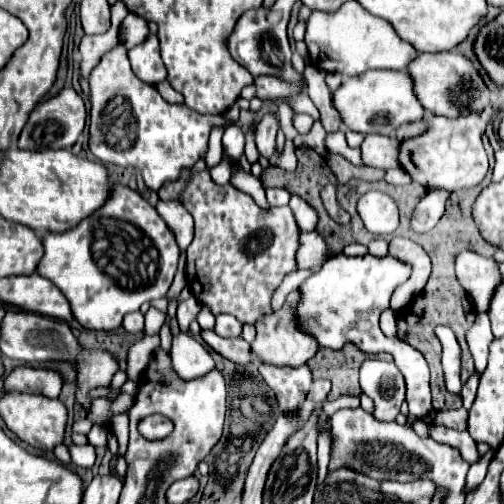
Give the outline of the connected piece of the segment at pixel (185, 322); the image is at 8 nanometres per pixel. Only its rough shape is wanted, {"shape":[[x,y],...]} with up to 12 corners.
{"shape":[[195,296],[179,302],[177,320],[183,332],[197,318],[201,302]]}

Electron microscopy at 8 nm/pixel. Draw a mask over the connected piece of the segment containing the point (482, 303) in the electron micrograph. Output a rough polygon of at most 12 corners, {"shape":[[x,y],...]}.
{"shape":[[471,250],[455,258],[455,274],[477,312],[487,312],[501,282],[497,262]]}

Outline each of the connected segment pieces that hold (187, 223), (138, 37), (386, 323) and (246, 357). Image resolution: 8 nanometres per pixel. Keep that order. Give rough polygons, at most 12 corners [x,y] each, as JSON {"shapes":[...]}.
{"shapes":[[[159,200],[157,212],[185,250],[194,221],[181,200]],[[127,14],[121,40],[127,48],[141,44],[149,34],[147,22]],[[391,308],[381,313],[379,325],[386,336],[396,335],[396,318]],[[213,330],[201,336],[213,350],[233,362],[251,360],[251,344],[241,336],[223,338]]]}

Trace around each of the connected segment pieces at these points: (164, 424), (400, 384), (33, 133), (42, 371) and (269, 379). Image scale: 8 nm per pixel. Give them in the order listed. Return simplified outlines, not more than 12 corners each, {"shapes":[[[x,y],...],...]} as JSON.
{"shapes":[[[153,414],[138,425],[148,440],[165,438],[173,422]],[[365,360],[361,388],[379,420],[395,420],[405,378],[393,362]],[[67,84],[35,106],[17,146],[71,148],[85,128],[83,98]],[[17,366],[5,390],[57,398],[63,376],[47,368]],[[257,362],[283,412],[295,412],[313,378],[307,366]]]}

